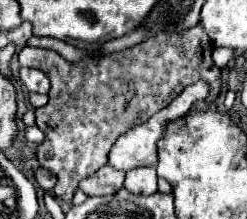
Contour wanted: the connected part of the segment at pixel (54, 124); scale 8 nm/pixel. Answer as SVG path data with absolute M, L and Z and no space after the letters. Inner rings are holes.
M197 24L195 28L183 30L183 32L157 32L155 36L147 38L145 42L133 48L107 54L99 60L69 62L53 50L25 46L19 52L21 66L43 70L51 80L49 102L43 108L35 110L37 126L45 134L45 140L37 144L35 154L37 154L39 164L57 176L57 184L53 188L55 196L71 202L73 192L77 190L79 182L95 174L101 166L107 164L107 154L111 146L115 144L115 140L127 130L147 122L161 108L167 108L171 100L175 100L181 94L185 86L195 84L197 80L205 80L209 84L209 96L211 96L211 98L205 98L205 102L213 102L215 96L219 96L221 92L221 68L213 62L211 52L213 52L213 44L201 24Z

